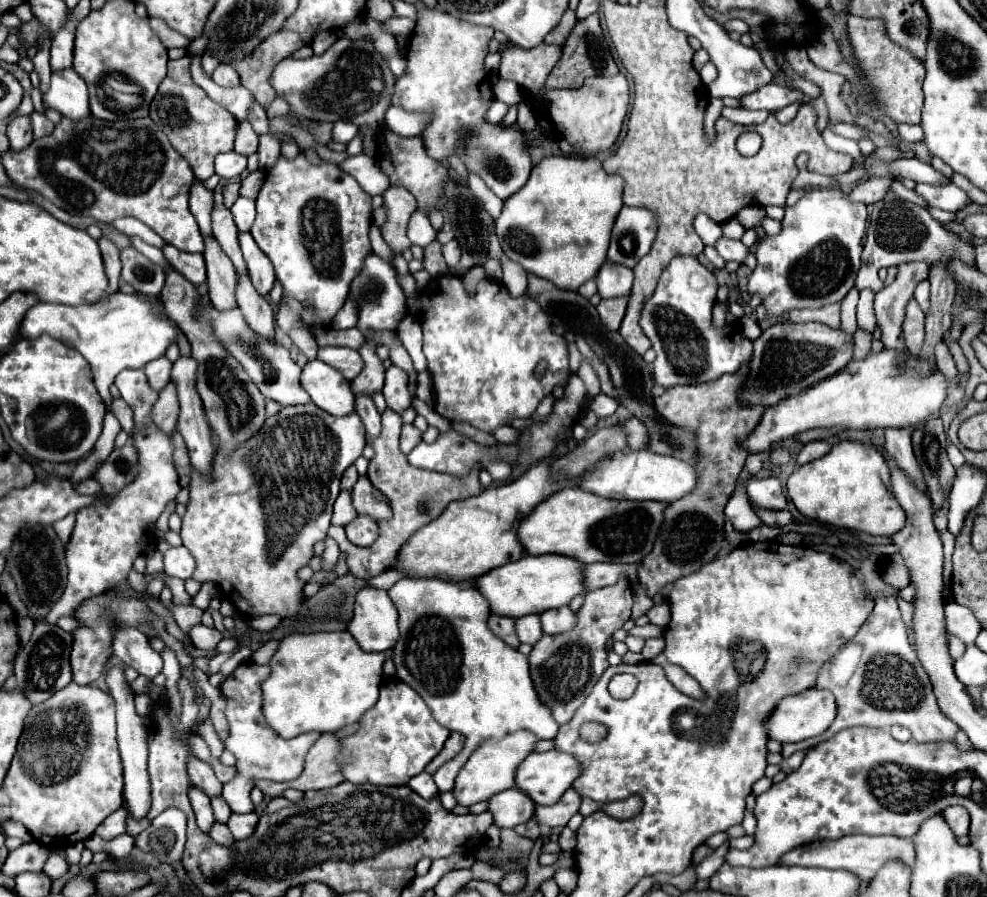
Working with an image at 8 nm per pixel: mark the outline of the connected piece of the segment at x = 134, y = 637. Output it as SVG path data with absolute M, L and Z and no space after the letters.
M118 629L114 637L114 655L134 667L140 675L154 679L162 671L162 657L138 629Z

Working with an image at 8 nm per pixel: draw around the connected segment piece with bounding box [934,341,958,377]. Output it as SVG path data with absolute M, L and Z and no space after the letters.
M940 341L940 343L936 345L934 353L936 353L936 363L942 367L942 373L944 373L946 377L956 377L956 371L958 371L958 369L956 369L954 359L952 359L952 355L950 355L950 351L948 351L948 347L946 347L944 341Z

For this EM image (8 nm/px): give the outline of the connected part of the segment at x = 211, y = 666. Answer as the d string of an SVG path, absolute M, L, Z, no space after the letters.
M239 646L230 654L229 653L220 653L209 659L208 663L208 673L216 673L220 670L221 665L228 660L234 653L239 650Z

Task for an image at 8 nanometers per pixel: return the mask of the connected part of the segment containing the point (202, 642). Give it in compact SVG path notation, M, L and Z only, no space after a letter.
M194 625L190 629L190 639L192 639L192 645L196 649L202 649L202 651L214 651L218 641L222 639L222 633L214 627L207 627L204 625Z

